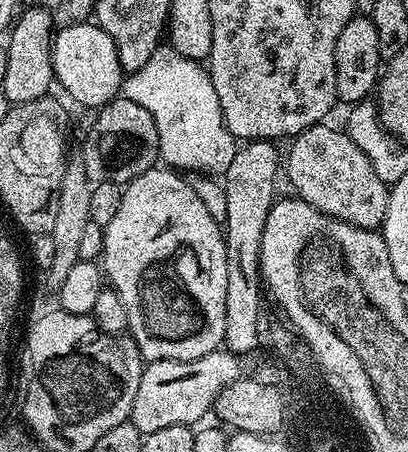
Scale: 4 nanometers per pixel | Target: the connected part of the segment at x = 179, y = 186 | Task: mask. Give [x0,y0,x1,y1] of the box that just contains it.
[103,166,227,361]

